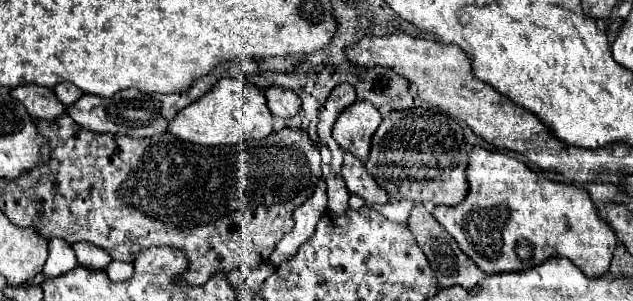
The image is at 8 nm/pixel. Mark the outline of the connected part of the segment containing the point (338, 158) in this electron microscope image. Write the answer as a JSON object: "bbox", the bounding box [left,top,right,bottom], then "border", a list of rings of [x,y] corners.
{"bbox":[318,83,356,175],"border":[[[340,83],[336,85],[336,89],[332,89],[330,97],[326,99],[324,107],[320,107],[320,115],[318,115],[318,137],[320,141],[332,151],[332,167],[334,171],[340,175],[340,165],[342,165],[342,155],[344,151],[336,145],[336,141],[330,135],[330,129],[336,121],[336,117],[350,107],[356,101],[356,91],[350,83]]]}

